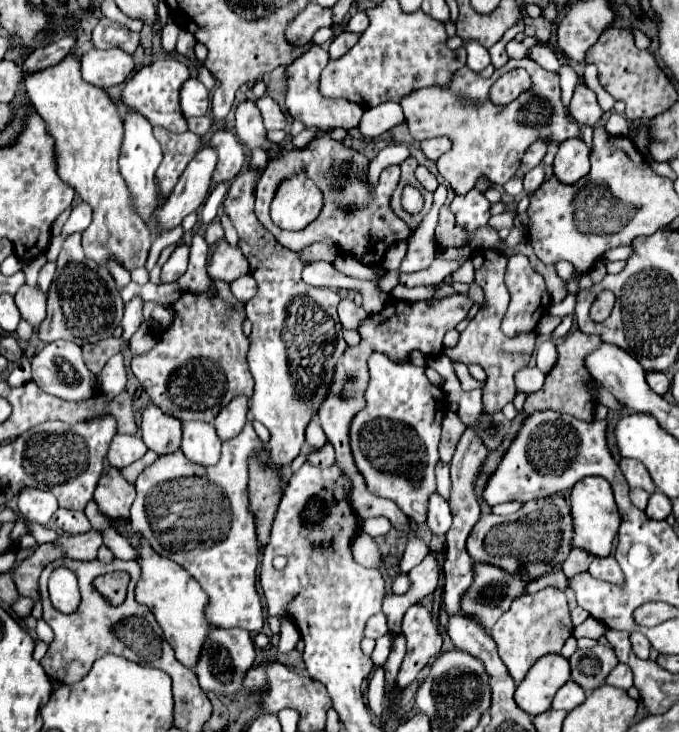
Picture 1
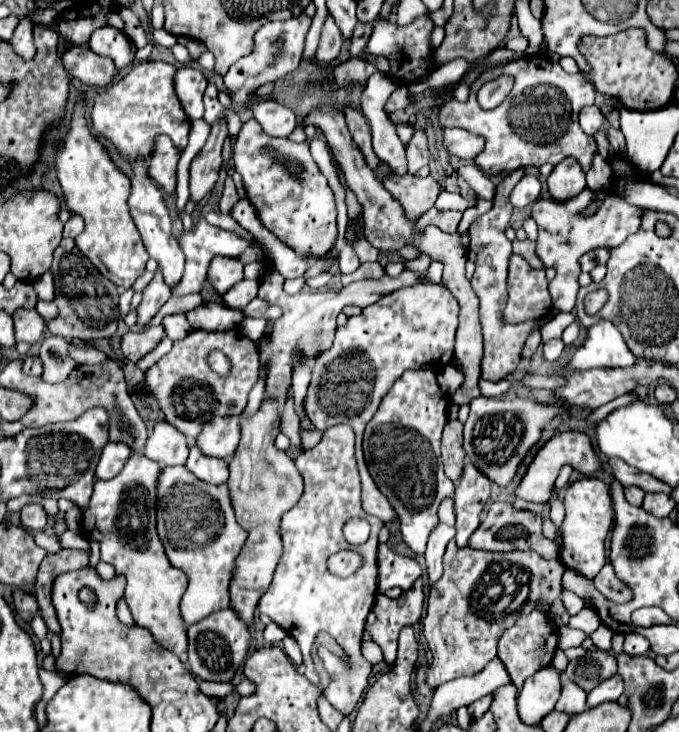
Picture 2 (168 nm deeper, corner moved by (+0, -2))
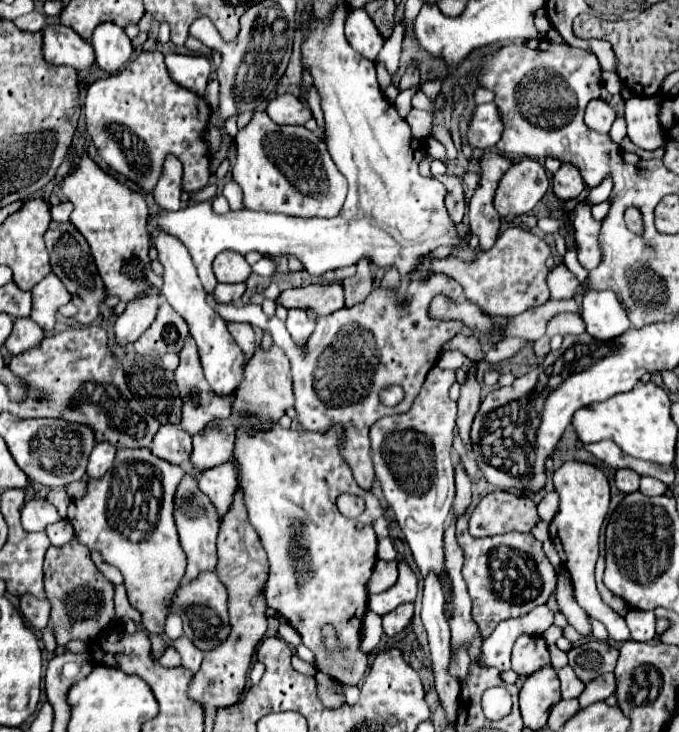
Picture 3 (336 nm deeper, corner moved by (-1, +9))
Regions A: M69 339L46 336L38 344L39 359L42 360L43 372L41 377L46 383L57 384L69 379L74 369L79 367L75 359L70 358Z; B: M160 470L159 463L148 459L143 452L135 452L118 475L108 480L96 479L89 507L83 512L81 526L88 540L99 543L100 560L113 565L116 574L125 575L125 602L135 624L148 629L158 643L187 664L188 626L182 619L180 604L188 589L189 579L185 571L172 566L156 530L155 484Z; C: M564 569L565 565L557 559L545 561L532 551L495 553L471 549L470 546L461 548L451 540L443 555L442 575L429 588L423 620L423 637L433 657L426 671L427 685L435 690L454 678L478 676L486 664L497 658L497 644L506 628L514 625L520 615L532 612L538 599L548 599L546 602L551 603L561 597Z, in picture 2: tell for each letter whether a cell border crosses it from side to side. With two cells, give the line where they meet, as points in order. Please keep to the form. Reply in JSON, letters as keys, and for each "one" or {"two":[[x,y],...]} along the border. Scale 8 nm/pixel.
{"A":"one","B":"one","C":"one"}

